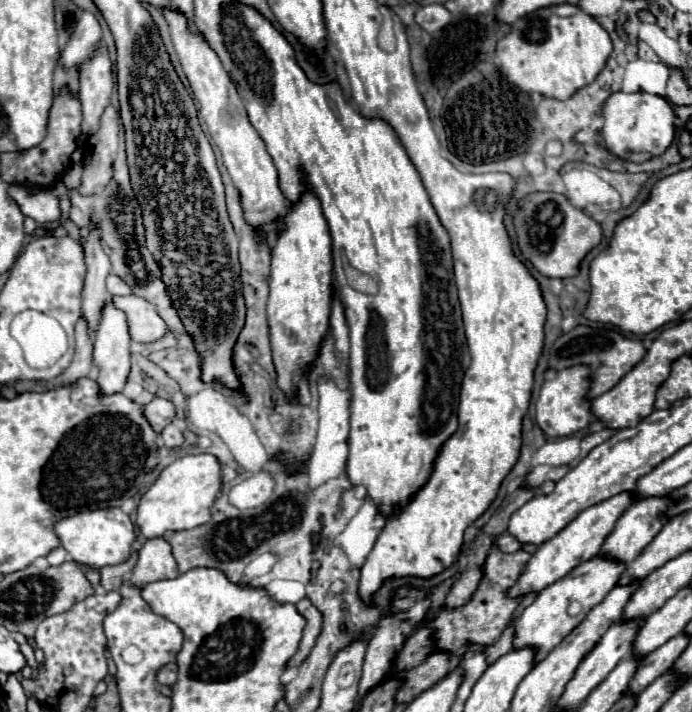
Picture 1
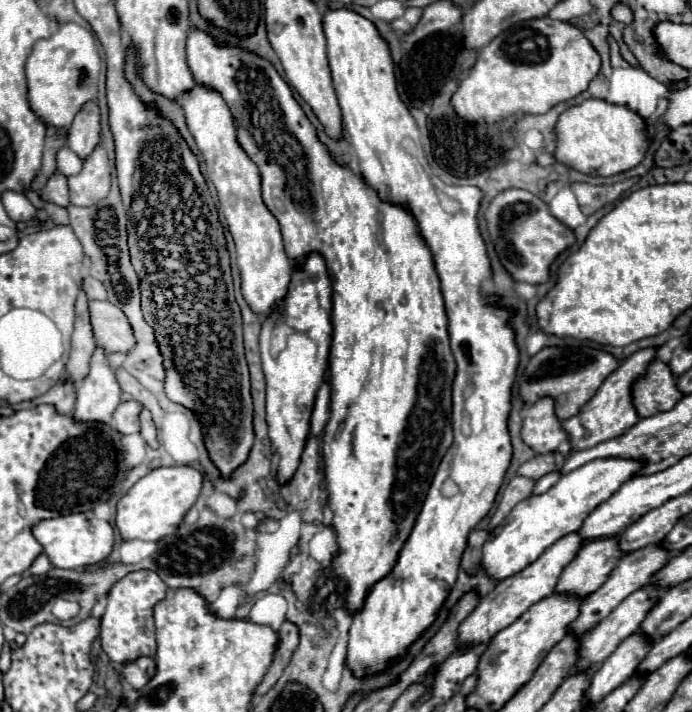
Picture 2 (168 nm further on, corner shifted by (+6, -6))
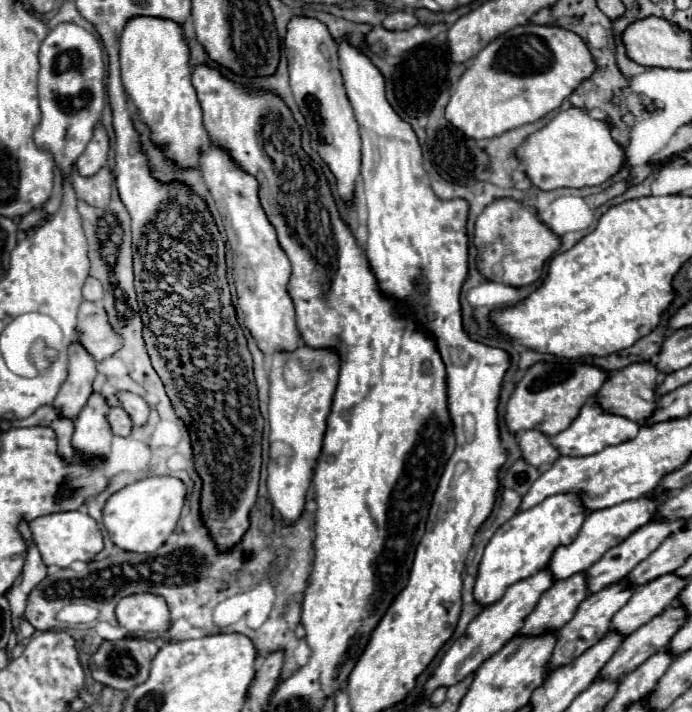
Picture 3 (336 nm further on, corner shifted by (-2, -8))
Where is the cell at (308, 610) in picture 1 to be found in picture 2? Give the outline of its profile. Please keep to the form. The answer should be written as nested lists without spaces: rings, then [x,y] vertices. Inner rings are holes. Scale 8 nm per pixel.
[[[284,621],[284,623],[280,625],[280,629],[278,629],[278,635],[280,635],[280,645],[278,645],[276,657],[274,657],[274,661],[272,661],[268,673],[264,675],[262,683],[258,685],[256,695],[266,693],[266,691],[280,679],[282,671],[284,671],[286,665],[290,663],[290,659],[292,659],[296,647],[298,647],[298,643],[300,643],[300,629],[298,629],[298,625],[292,623],[292,621]]]

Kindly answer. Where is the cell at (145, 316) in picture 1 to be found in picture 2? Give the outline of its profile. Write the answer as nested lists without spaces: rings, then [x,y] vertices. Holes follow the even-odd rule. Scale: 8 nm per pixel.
[[[90,301],[92,327],[98,345],[104,345],[108,353],[128,353],[136,345],[134,329],[126,313],[110,301]]]

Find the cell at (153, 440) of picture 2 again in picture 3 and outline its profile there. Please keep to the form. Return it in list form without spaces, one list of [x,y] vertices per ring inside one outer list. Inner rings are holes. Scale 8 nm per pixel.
[[[120,391],[116,395],[120,399],[120,407],[128,413],[128,417],[132,419],[132,423],[134,425],[144,425],[146,419],[148,419],[148,413],[150,413],[148,403],[142,397],[138,397],[134,393],[128,393],[128,391]]]

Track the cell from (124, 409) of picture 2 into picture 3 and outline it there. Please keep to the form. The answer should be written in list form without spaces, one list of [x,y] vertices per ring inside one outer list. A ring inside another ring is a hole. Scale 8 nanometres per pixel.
[[[112,407],[106,415],[110,427],[112,427],[112,433],[114,435],[120,435],[120,437],[128,437],[130,431],[132,431],[132,421],[128,419],[128,415],[124,415],[124,409],[122,407]]]

